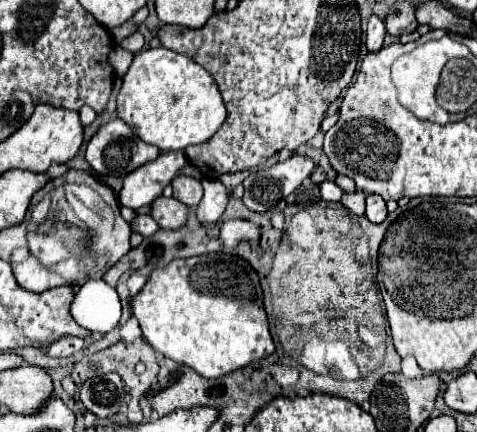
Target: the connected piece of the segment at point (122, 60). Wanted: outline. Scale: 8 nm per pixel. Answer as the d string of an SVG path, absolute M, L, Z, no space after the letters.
M119 46L111 52L111 62L113 62L115 72L117 72L119 76L123 76L123 74L127 72L127 68L129 68L131 60L133 60L133 54L131 54L131 52L127 52L127 50L123 50L123 48L119 48Z

